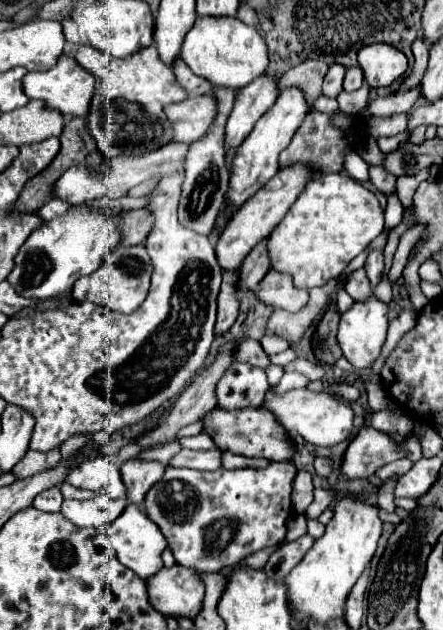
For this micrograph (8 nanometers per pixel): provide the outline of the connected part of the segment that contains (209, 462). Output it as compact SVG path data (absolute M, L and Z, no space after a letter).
M181 449L181 453L177 453L169 465L199 469L199 471L215 471L215 469L223 469L221 455L223 453L219 449L209 449L209 451Z

